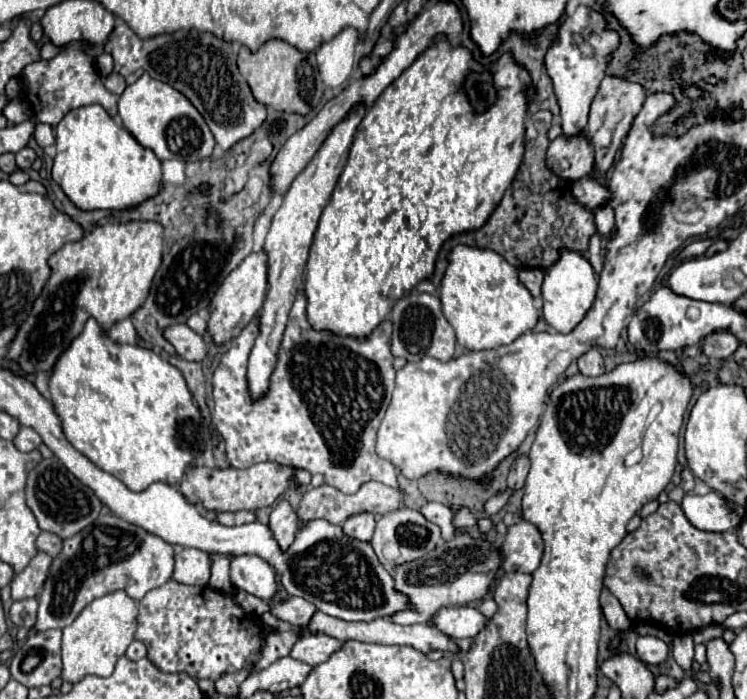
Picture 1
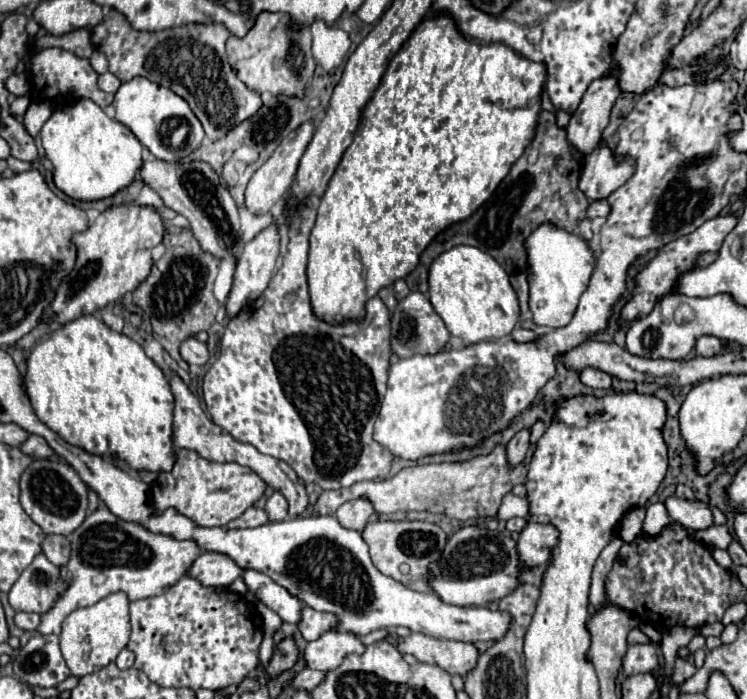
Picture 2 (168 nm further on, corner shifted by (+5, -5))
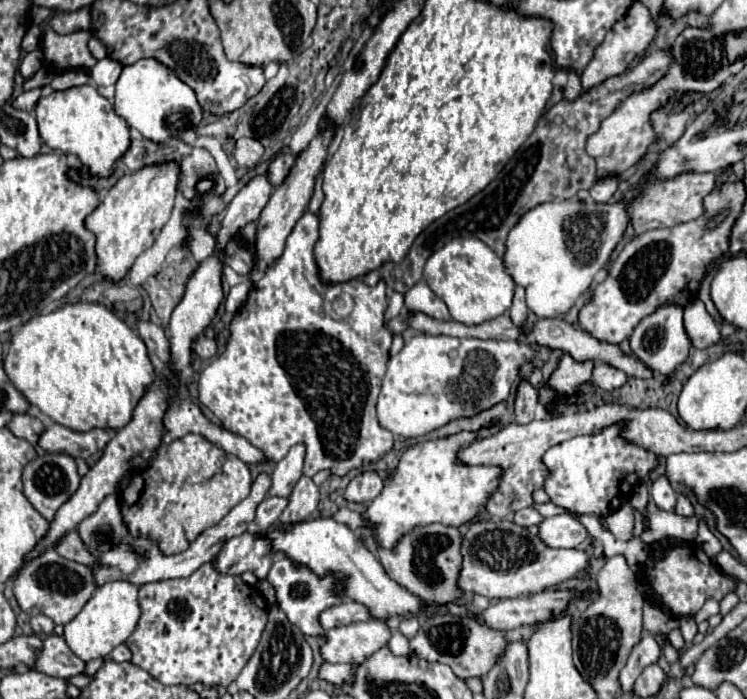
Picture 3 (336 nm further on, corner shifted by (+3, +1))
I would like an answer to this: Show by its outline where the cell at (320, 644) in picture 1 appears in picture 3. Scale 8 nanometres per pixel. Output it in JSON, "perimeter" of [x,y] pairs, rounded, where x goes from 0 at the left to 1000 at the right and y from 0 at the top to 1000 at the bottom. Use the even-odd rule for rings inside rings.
{"perimeter":[[[514,887],[471,890],[434,907],[428,936],[444,950],[482,950],[522,916],[522,901]]]}

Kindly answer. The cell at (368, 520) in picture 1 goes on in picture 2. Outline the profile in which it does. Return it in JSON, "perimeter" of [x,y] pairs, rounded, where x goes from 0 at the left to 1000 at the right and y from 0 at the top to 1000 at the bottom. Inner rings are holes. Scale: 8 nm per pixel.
{"perimeter":[[[490,712],[466,715],[450,730],[450,741],[455,744],[455,750],[461,755],[469,755],[469,758],[477,758],[477,761],[487,758],[487,750],[493,747],[493,741],[498,735],[501,735],[501,727]]]}

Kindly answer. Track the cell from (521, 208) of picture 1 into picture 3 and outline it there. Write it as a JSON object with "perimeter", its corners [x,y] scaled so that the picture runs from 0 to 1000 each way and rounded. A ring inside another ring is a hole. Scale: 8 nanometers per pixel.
{"perimeter":[[[897,69],[878,72],[873,77],[865,77],[849,97],[838,100],[838,106],[822,109],[806,117],[803,123],[795,123],[793,129],[776,134],[771,146],[750,143],[736,157],[731,157],[728,166],[720,172],[712,195],[643,278],[637,278],[624,292],[602,300],[600,306],[578,318],[557,340],[549,363],[533,381],[517,375],[509,383],[514,403],[525,409],[530,418],[541,421],[565,401],[568,378],[576,369],[576,363],[592,355],[605,340],[640,340],[651,346],[672,369],[677,361],[680,332],[693,320],[693,312],[699,312],[704,300],[712,300],[726,289],[768,283],[774,272],[790,272],[790,266],[798,260],[798,232],[782,215],[784,197],[795,192],[795,186],[801,186],[801,180],[806,177],[806,169],[814,169],[843,134],[870,126],[876,123],[876,117],[889,112],[892,100],[897,97],[897,89],[902,89]]]}

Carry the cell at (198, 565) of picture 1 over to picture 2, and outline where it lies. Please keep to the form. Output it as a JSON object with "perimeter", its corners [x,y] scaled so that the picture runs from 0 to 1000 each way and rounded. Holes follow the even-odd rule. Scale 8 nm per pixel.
{"perimeter":[[[270,790],[252,815],[252,824],[268,830],[273,838],[297,841],[305,841],[324,821],[327,813],[321,813],[308,795],[300,795],[295,790]]]}

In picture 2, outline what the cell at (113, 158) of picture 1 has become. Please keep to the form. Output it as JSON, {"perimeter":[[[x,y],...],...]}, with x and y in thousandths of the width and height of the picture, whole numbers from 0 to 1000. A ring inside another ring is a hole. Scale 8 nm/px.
{"perimeter":[[[102,140],[72,157],[54,186],[62,223],[72,235],[72,263],[99,286],[134,286],[169,269],[190,235],[190,206],[166,177],[145,169],[118,140]]]}

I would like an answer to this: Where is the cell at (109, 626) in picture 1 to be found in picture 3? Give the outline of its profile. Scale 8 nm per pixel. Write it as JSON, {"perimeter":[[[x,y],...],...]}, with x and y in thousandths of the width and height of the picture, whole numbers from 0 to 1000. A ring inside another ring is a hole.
{"perimeter":[[[166,830],[142,833],[139,838],[129,841],[112,870],[91,893],[86,893],[86,916],[91,927],[112,947],[142,941],[158,921],[163,921],[179,904],[185,884],[185,841]]]}

